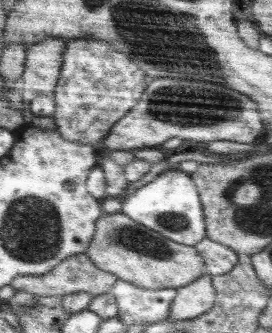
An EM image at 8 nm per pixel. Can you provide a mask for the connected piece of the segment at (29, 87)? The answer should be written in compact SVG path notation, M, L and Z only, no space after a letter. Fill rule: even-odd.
M49 37L26 48L25 69L19 81L23 95L21 113L26 125L42 130L55 128L55 120L50 116L35 116L30 110L30 103L38 96L49 95L54 98L54 89L63 63L64 47L66 40L62 37Z

